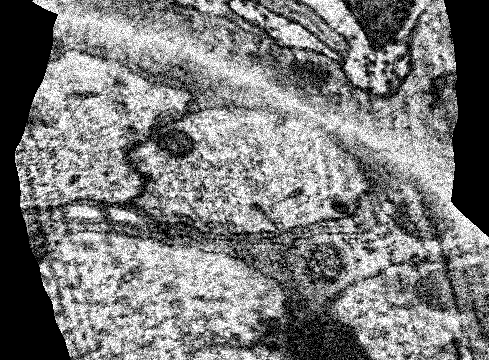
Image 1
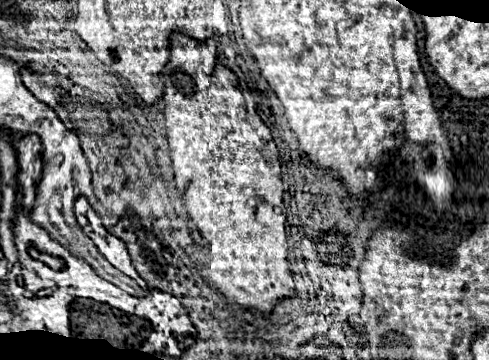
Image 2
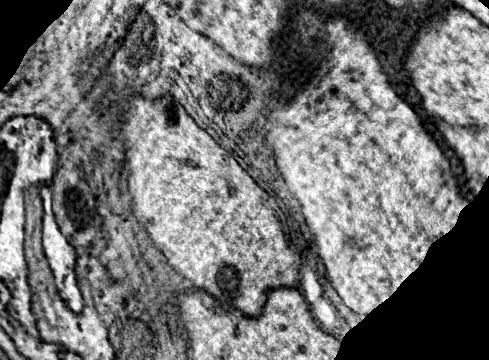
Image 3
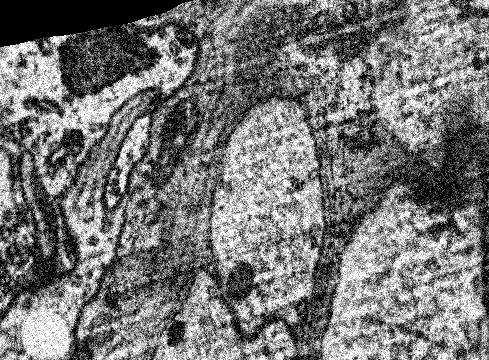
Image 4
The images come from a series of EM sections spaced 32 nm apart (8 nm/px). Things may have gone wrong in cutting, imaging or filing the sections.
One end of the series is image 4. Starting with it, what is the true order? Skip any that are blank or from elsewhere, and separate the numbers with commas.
4, 2, 1, 3

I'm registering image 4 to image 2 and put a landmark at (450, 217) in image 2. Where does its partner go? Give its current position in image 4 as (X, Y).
(480, 145)

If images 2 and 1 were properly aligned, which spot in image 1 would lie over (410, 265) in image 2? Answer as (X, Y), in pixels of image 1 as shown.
(355, 332)

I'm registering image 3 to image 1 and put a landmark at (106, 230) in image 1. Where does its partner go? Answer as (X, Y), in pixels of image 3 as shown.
(332, 289)

